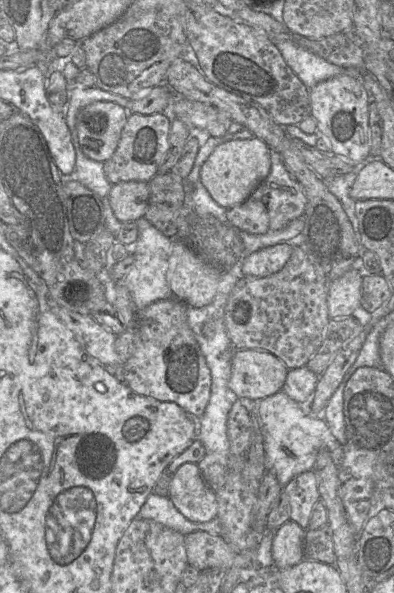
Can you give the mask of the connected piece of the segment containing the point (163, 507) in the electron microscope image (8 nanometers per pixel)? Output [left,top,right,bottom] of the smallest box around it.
[135,493,222,536]

